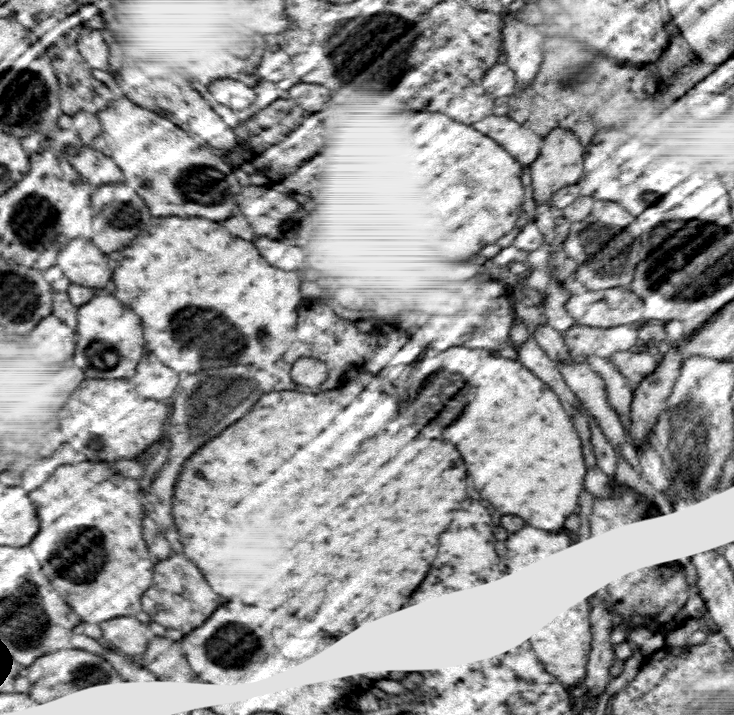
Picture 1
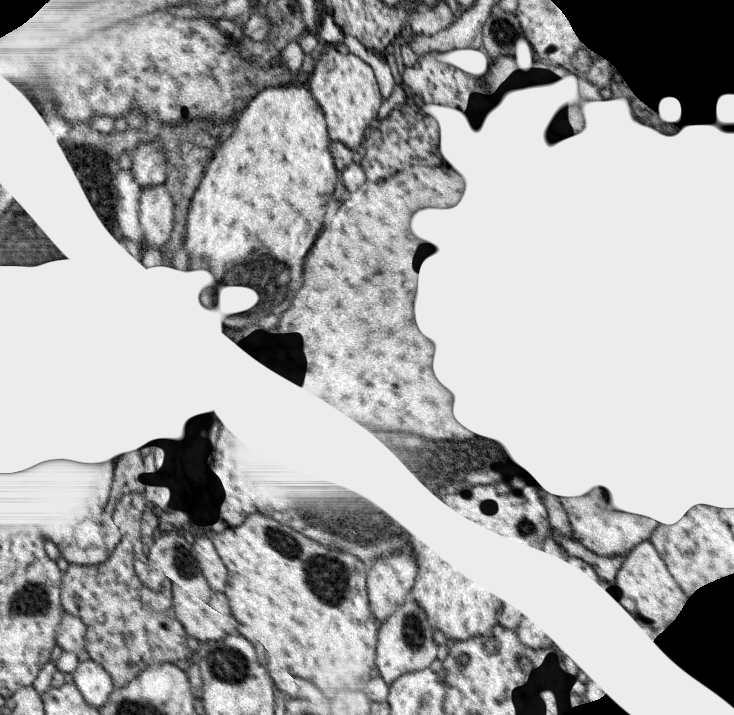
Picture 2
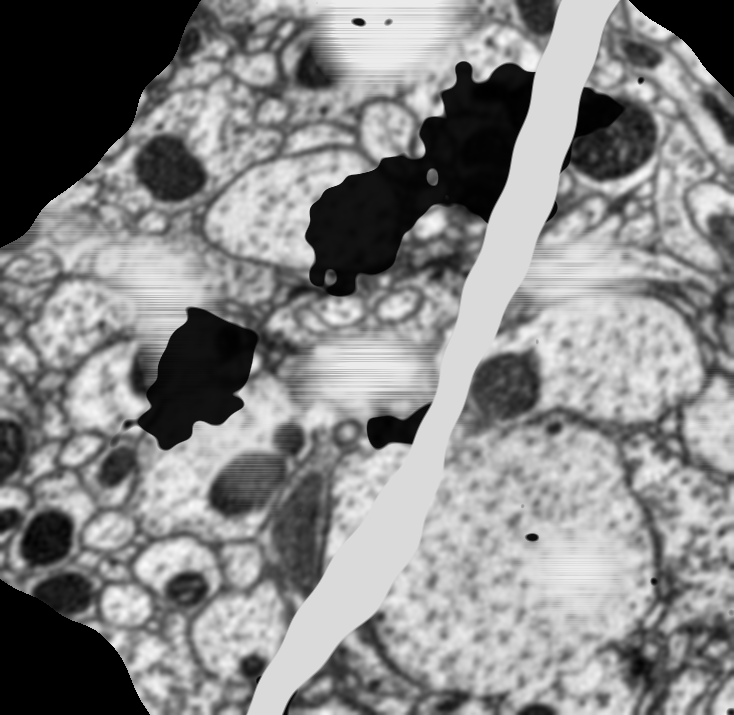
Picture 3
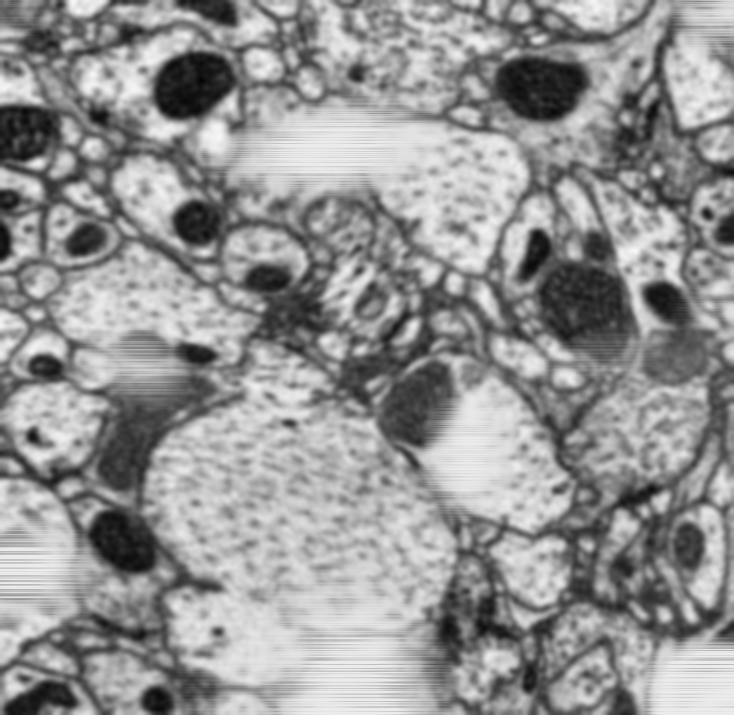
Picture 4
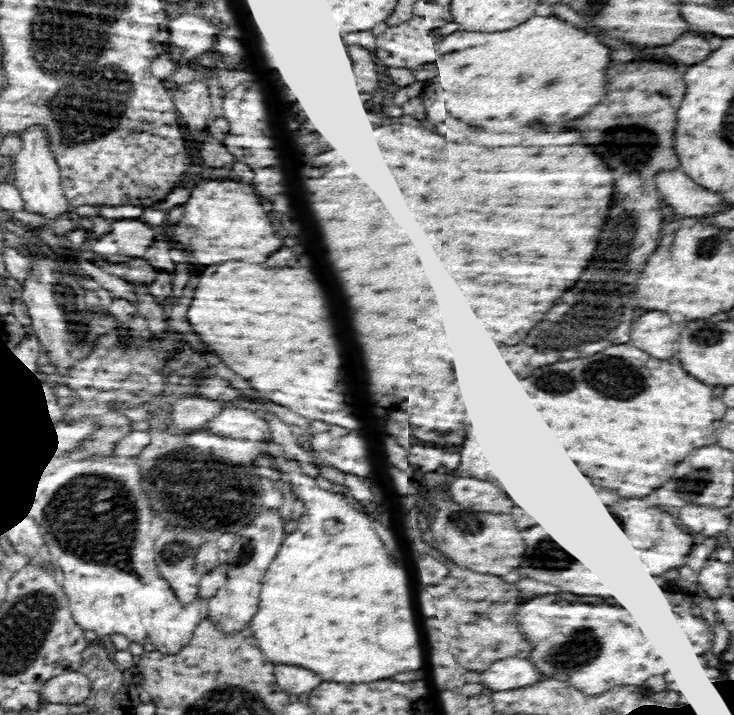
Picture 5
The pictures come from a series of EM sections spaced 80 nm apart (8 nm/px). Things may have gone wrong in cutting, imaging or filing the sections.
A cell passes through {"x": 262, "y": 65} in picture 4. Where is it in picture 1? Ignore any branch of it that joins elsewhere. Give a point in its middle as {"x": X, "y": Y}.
{"x": 233, "y": 94}

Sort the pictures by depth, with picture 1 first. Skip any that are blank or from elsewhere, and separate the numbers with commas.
1, 3, 5, 2, 4

